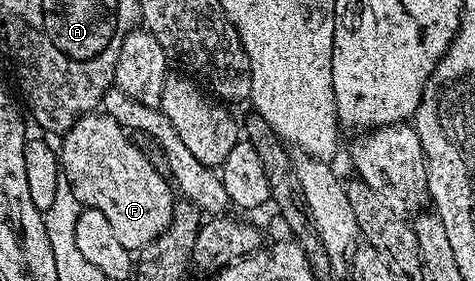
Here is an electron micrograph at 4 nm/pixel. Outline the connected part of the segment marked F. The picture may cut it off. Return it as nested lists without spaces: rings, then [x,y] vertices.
[[[90,114],[88,116],[80,116],[75,123],[69,128],[68,132],[64,133],[63,139],[65,140],[59,144],[59,163],[63,178],[71,186],[71,190],[75,194],[75,198],[85,208],[94,208],[99,210],[100,213],[107,218],[108,225],[111,226],[112,233],[118,238],[118,242],[121,246],[130,250],[140,250],[143,246],[147,246],[155,238],[159,238],[159,234],[163,234],[163,230],[167,230],[167,226],[171,222],[173,217],[173,206],[175,203],[175,188],[172,183],[166,177],[159,174],[159,170],[155,170],[155,166],[151,166],[151,162],[147,162],[147,158],[136,146],[136,143],[131,139],[130,133],[126,131],[119,122],[112,119],[112,117],[106,114]]]

